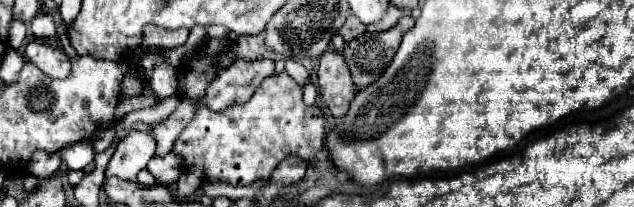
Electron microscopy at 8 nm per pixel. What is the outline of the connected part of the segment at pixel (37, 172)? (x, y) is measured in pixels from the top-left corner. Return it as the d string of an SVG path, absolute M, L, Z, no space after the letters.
M37 151L37 153L33 153L33 159L29 163L29 173L35 175L37 179L47 179L47 177L57 173L59 165L61 165L61 155L59 153L49 155L45 151Z

